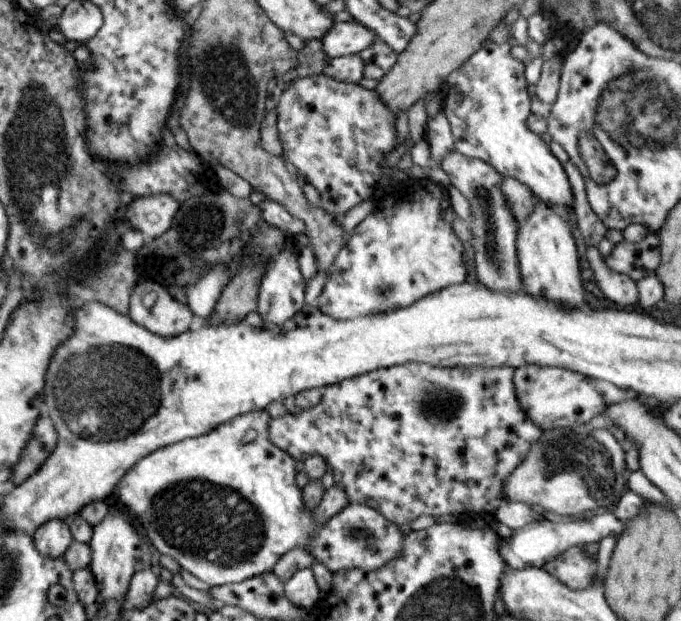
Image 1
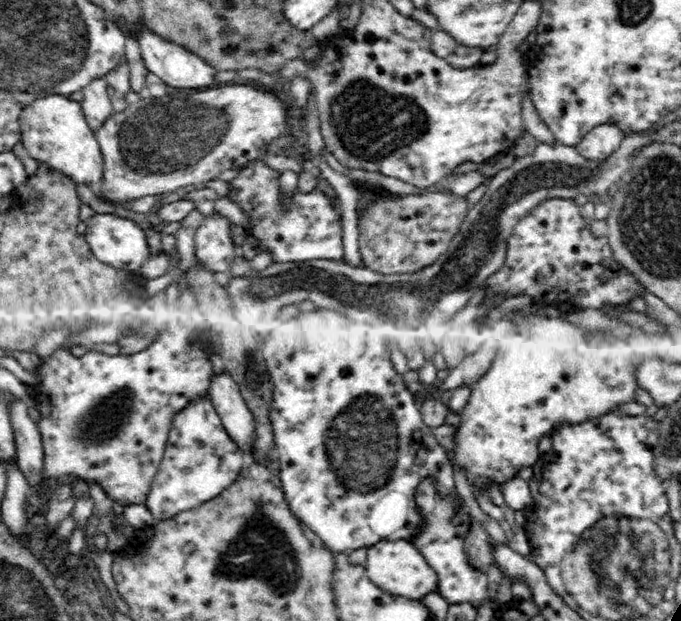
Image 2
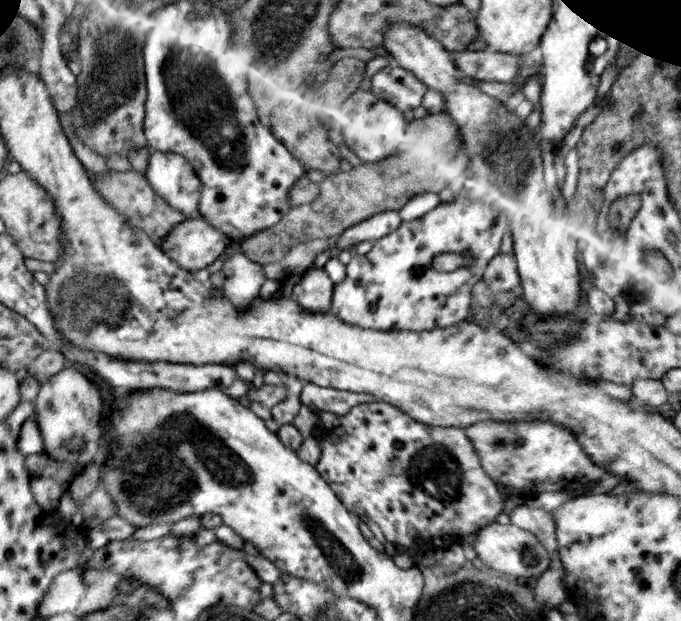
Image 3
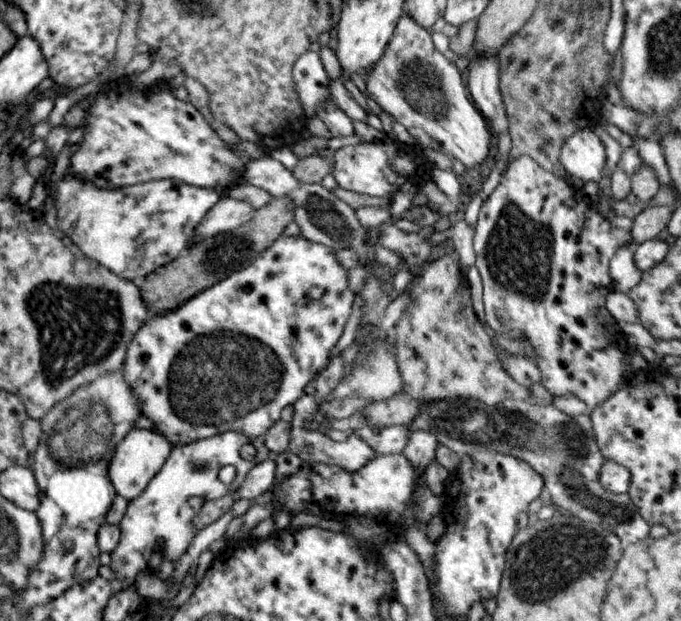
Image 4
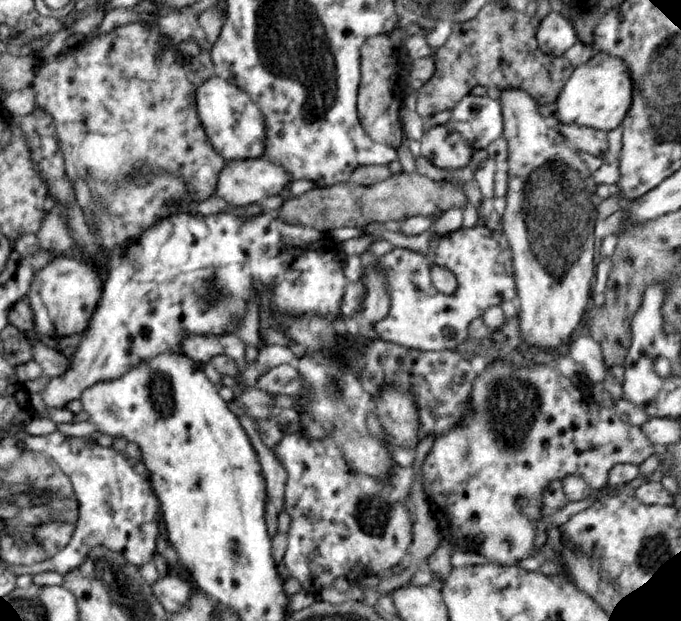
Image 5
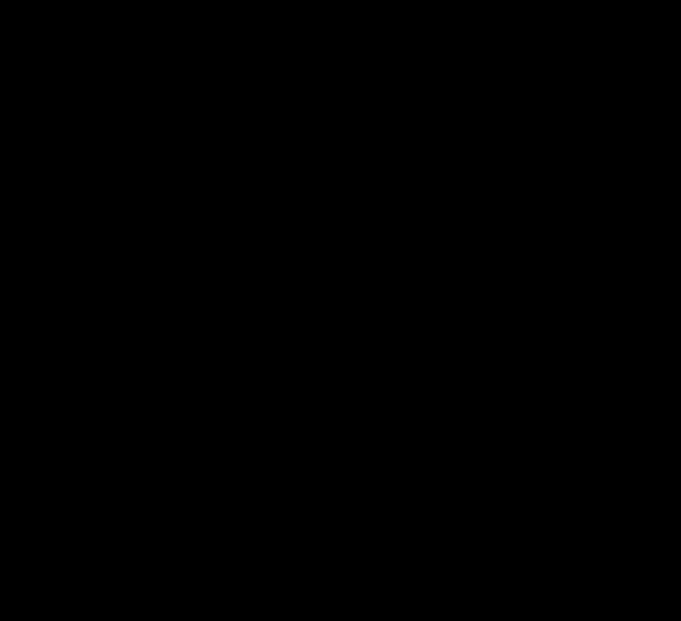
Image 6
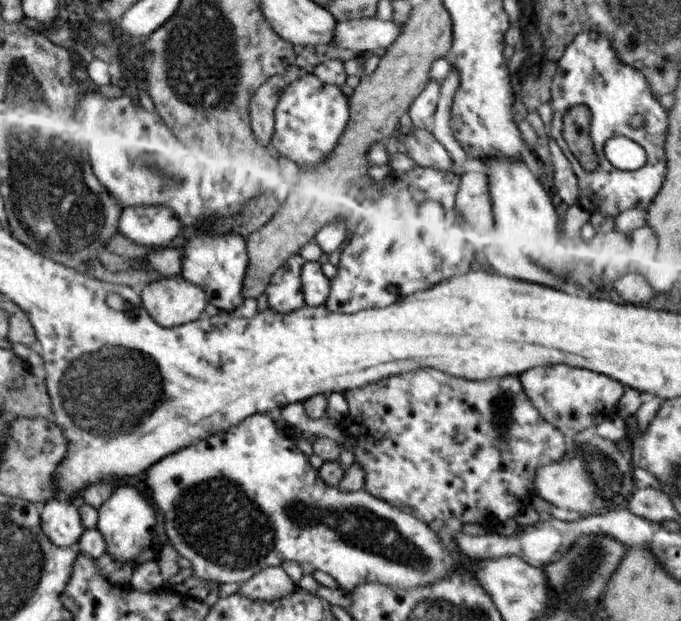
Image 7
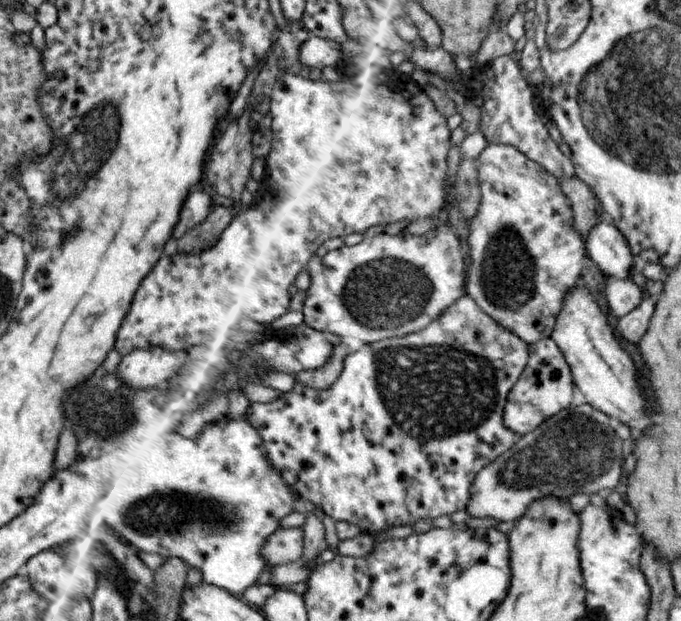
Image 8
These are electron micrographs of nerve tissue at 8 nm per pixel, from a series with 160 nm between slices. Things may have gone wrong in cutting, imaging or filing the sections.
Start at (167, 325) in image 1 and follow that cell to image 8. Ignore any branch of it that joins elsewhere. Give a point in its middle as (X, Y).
(143, 369)

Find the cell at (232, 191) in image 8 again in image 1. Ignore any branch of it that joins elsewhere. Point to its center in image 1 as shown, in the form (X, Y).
(236, 51)

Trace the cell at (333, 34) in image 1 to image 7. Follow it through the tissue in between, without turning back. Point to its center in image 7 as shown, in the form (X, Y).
(371, 35)

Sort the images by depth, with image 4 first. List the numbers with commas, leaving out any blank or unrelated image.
4, 2, 5, 3, 7, 1, 8

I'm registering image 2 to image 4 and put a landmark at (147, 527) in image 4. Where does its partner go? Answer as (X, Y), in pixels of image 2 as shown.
(458, 581)

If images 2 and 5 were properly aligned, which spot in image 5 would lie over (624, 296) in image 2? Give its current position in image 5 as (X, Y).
(278, 595)

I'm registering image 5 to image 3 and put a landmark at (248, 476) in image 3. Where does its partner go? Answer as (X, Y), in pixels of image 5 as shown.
(179, 434)

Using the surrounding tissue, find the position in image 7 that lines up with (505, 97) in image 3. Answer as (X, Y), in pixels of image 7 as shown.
(417, 49)

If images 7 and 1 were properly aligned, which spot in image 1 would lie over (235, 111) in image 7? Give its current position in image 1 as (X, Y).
(244, 112)

